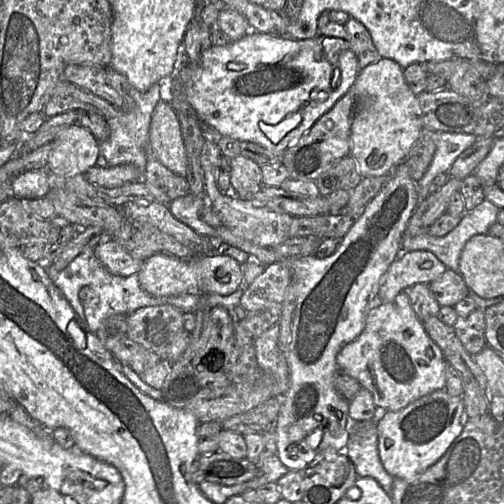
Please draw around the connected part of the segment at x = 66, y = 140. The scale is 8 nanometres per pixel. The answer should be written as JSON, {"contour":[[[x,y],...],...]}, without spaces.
{"contour":[[[73,124],[62,130],[52,141],[46,169],[65,178],[85,175],[96,166],[100,143],[87,129]]]}

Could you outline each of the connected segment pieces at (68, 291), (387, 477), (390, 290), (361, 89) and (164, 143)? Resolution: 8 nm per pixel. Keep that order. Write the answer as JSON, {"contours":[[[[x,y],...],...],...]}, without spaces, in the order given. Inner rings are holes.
{"contours":[[[[88,249],[77,256],[66,268],[60,271],[54,280],[55,285],[62,292],[77,314],[77,322],[84,331],[96,333],[102,323],[114,315],[129,315],[138,309],[171,305],[184,313],[194,313],[198,309],[202,295],[183,294],[175,296],[153,296],[144,291],[139,282],[138,275],[120,277],[112,275],[99,261],[94,249]],[[89,287],[94,291],[90,302],[82,303],[79,292]]],[[[376,420],[350,423],[349,439],[345,454],[353,463],[357,477],[371,477],[375,479],[392,499],[393,477],[384,469],[379,458]]],[[[430,251],[401,252],[390,265],[379,287],[381,303],[393,302],[396,296],[415,284],[427,284],[440,277],[447,267]]],[[[381,58],[361,69],[353,85],[355,99],[354,117],[350,128],[350,156],[357,163],[359,174],[363,177],[387,175],[409,154],[423,128],[420,106],[403,75],[403,68],[391,59]]],[[[159,101],[150,124],[153,155],[172,173],[186,177],[187,157],[181,125],[171,103]]]]}

